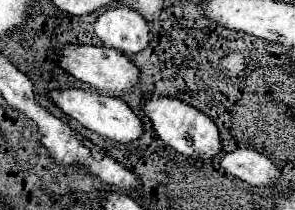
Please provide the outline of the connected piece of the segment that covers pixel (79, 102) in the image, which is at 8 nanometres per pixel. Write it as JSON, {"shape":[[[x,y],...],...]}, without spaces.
{"shape":[[[67,88],[67,90],[51,90],[47,92],[47,98],[63,110],[63,114],[77,120],[81,126],[85,126],[91,132],[97,132],[103,138],[111,138],[115,142],[133,142],[143,134],[143,124],[133,114],[133,110],[121,100],[107,94],[97,92],[85,92],[81,88]]]}

